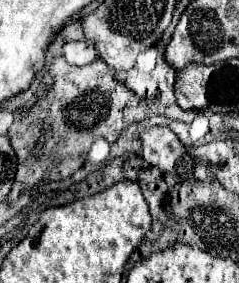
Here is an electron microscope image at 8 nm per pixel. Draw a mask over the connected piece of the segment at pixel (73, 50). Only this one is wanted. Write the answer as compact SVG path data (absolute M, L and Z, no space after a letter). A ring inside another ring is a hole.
M83 39L83 41L67 41L63 45L63 57L69 65L83 67L83 65L89 65L91 61L95 61L97 53L93 51L93 45Z

